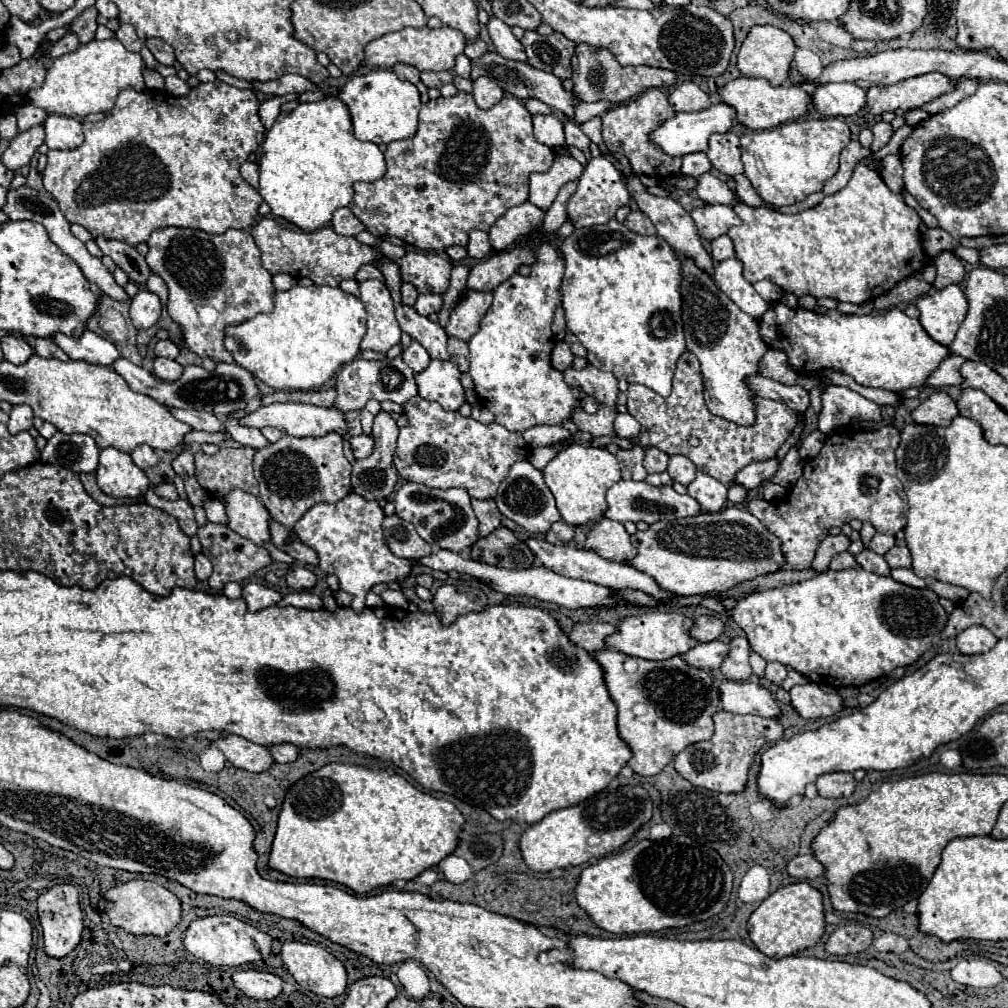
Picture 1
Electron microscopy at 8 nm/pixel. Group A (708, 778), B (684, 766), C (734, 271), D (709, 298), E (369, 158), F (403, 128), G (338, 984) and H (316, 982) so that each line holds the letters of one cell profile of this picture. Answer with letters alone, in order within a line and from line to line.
A B
C
D
E
F
G H

